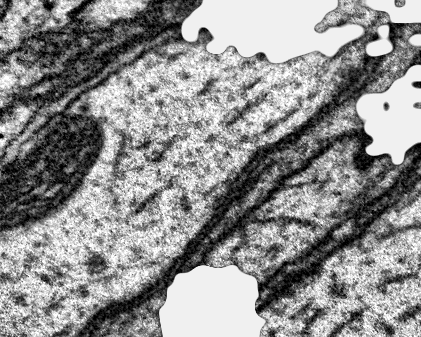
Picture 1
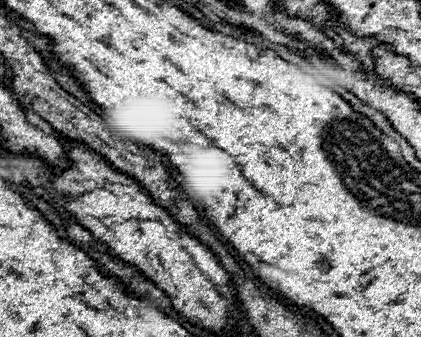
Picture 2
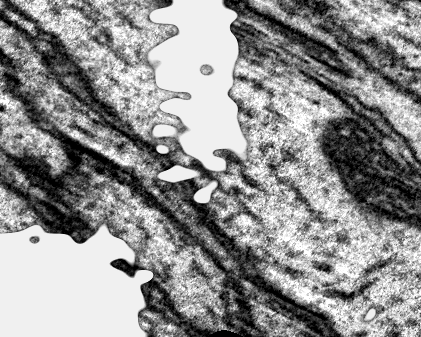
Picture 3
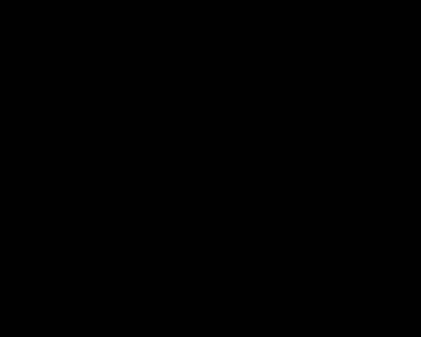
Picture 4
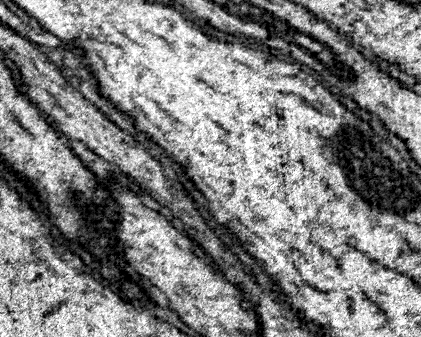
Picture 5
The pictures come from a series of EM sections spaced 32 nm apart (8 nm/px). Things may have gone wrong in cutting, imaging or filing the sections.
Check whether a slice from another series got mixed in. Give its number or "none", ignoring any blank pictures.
none

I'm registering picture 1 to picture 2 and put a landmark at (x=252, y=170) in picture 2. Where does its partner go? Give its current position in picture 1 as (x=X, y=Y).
(x=168, y=170)

